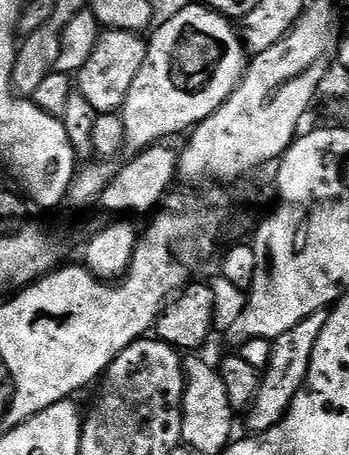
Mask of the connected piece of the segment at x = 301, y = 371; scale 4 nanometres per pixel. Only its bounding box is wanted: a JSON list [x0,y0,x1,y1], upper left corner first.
[246,313,325,433]

